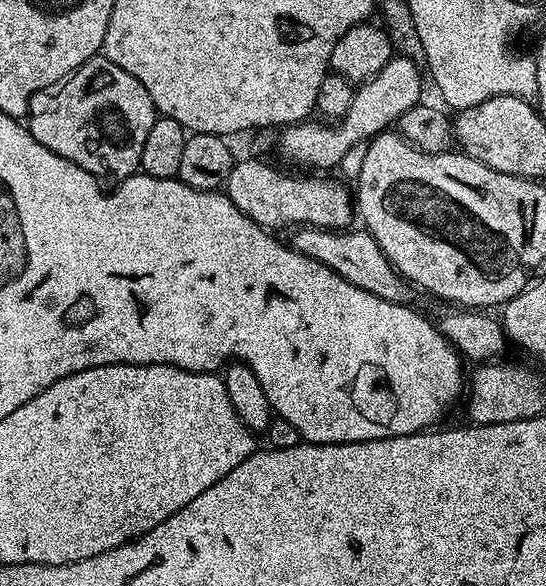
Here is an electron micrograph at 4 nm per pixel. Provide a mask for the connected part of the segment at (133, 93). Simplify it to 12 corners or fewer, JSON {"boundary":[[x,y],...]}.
{"boundary":[[100,54],[25,127],[100,182],[140,171],[149,90]]}

